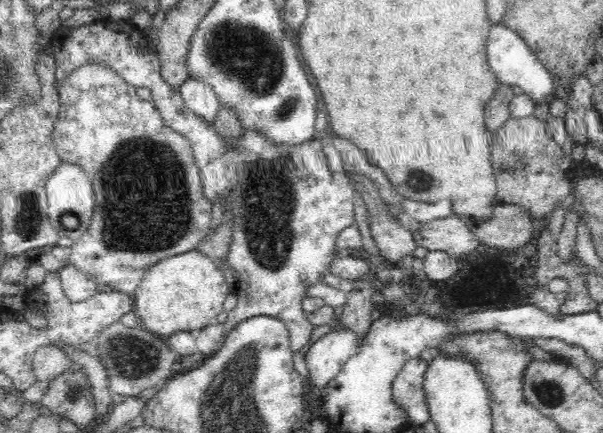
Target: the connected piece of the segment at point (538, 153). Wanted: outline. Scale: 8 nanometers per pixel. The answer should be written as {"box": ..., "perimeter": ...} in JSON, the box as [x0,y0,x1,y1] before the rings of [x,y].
{"box":[490,114,569,219],"perimeter":[[[532,114],[525,118],[511,118],[492,137],[490,159],[497,179],[496,202],[516,204],[526,208],[535,219],[551,218],[552,212],[569,194],[569,179],[565,178],[558,162],[565,156],[561,146],[553,140],[548,121],[537,119]]]}

